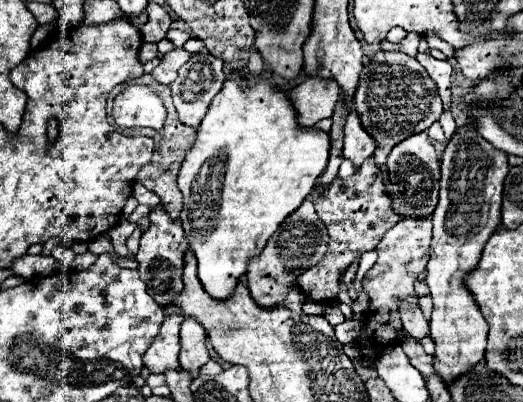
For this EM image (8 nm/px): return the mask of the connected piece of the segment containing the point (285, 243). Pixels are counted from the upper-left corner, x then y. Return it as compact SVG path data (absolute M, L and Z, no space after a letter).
M306 198L304 204L296 212L292 212L292 216L288 216L288 220L284 220L284 224L274 232L264 252L256 256L256 260L252 260L252 264L248 266L246 280L254 302L266 310L282 306L282 300L288 296L288 292L296 288L298 276L322 260L328 248L326 242L328 242L326 226L316 216L312 198Z

